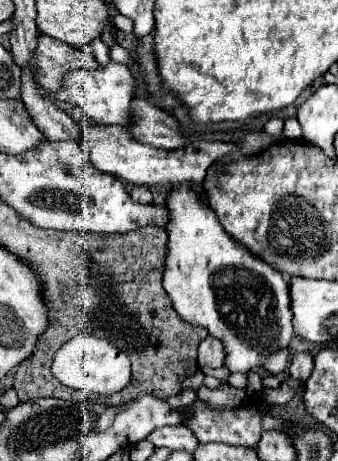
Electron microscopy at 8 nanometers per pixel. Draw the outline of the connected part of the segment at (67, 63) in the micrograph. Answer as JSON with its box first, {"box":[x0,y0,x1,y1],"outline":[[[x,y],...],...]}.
{"box":[33,35,99,91],"outline":[[[39,35],[33,51],[33,67],[37,71],[37,85],[45,91],[57,91],[63,83],[63,75],[69,69],[95,69],[99,63],[93,55],[73,49],[73,45],[65,45],[49,35]]]}

